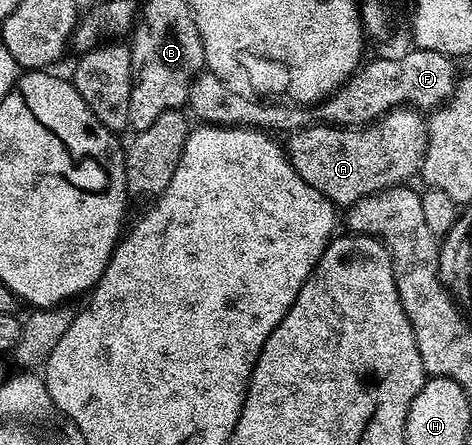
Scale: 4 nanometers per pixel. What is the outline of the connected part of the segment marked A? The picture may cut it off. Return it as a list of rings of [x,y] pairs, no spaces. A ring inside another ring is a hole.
[[[395,107],[391,112],[383,114],[369,125],[362,127],[340,127],[312,123],[305,129],[296,129],[285,141],[285,152],[291,158],[293,171],[305,179],[309,187],[321,191],[331,204],[336,207],[346,207],[382,189],[392,185],[410,182],[411,176],[418,174],[421,169],[421,150],[427,140],[427,121],[422,112],[411,107]]]

